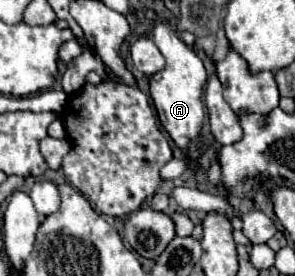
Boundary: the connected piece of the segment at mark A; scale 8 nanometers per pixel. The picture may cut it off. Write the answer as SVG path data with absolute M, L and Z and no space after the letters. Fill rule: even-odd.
M159 22L153 30L153 40L157 44L157 48L161 50L163 58L165 58L165 68L161 72L157 72L155 76L149 78L151 84L151 98L159 116L161 126L169 132L169 136L173 138L173 142L181 148L187 150L189 144L199 138L203 120L205 120L205 106L203 106L203 86L207 82L207 74L205 74L205 66L203 62L197 58L197 54L183 42L179 40L179 36L175 34L175 30L165 24Z

